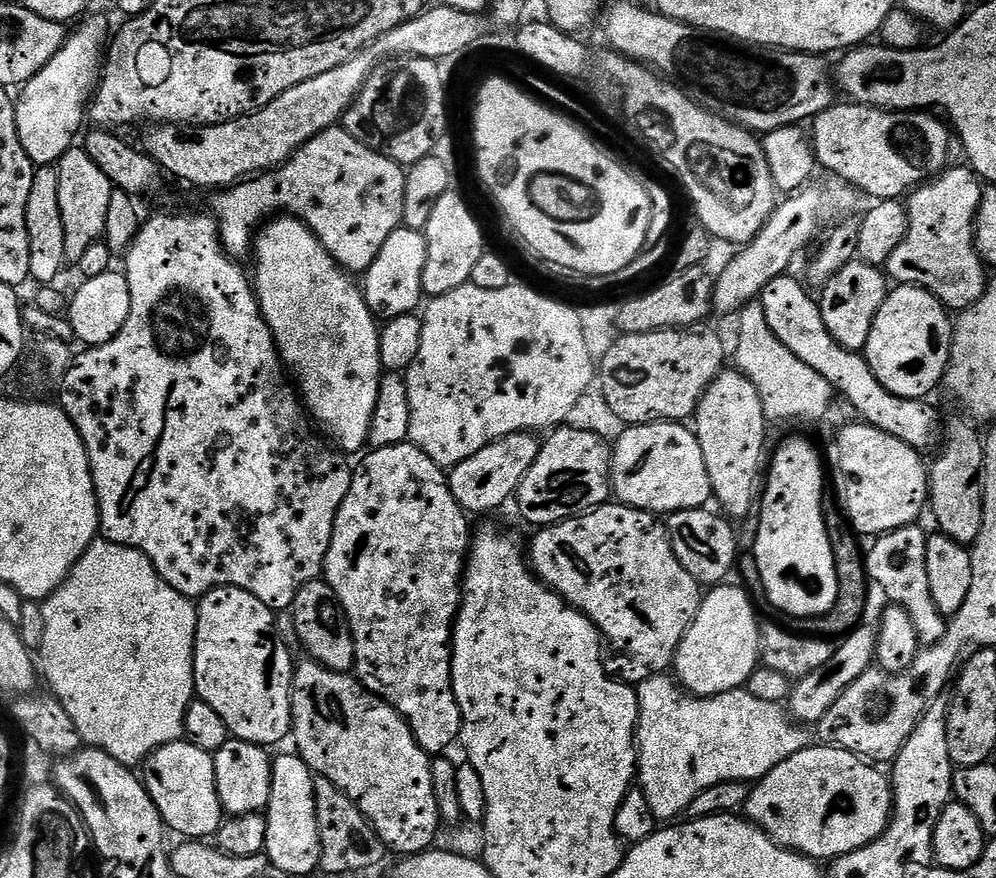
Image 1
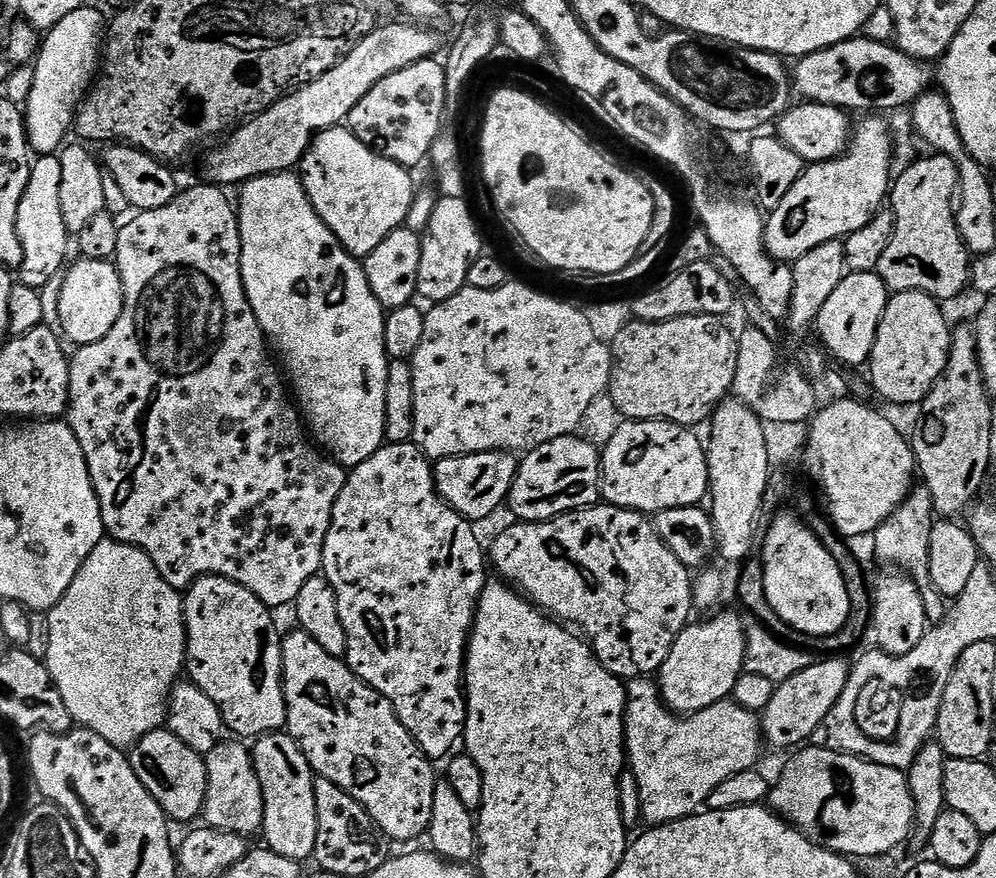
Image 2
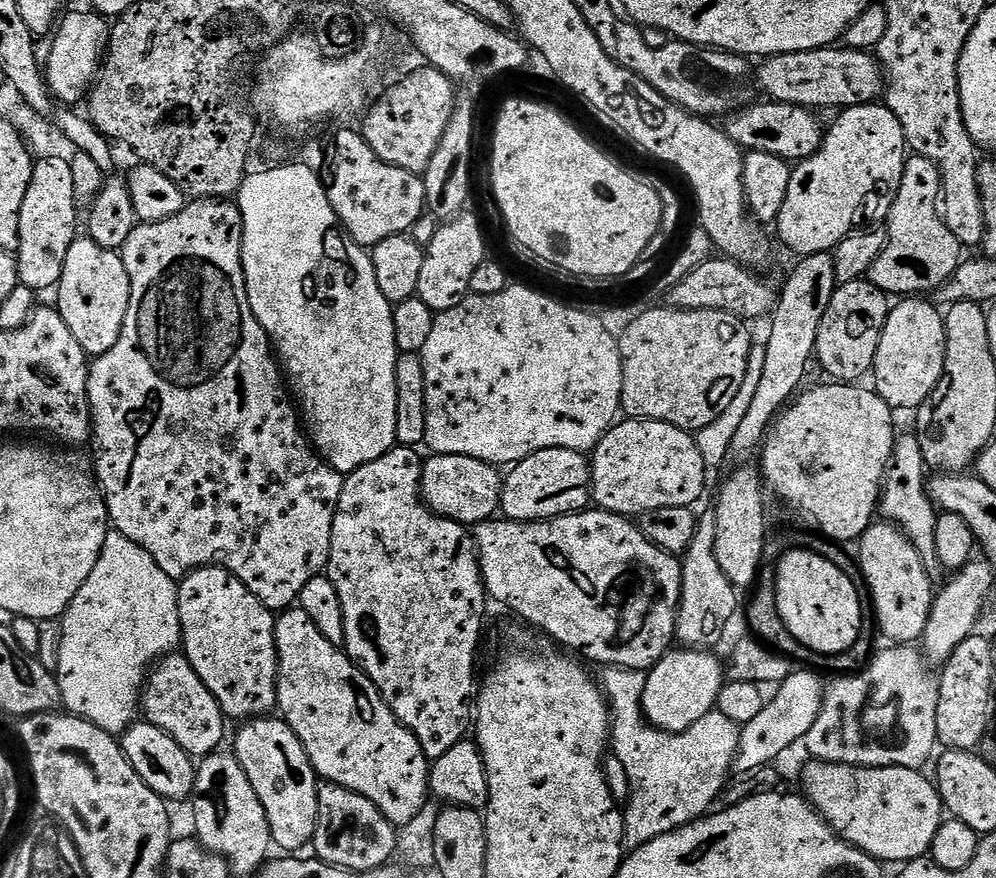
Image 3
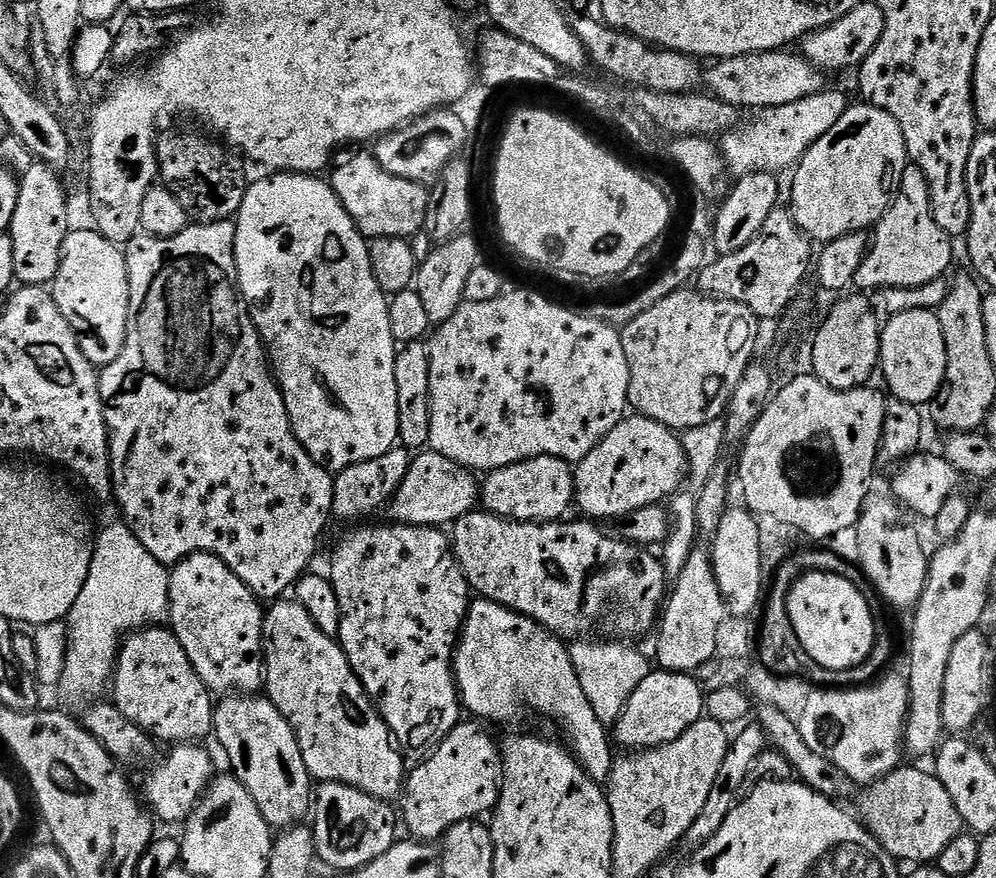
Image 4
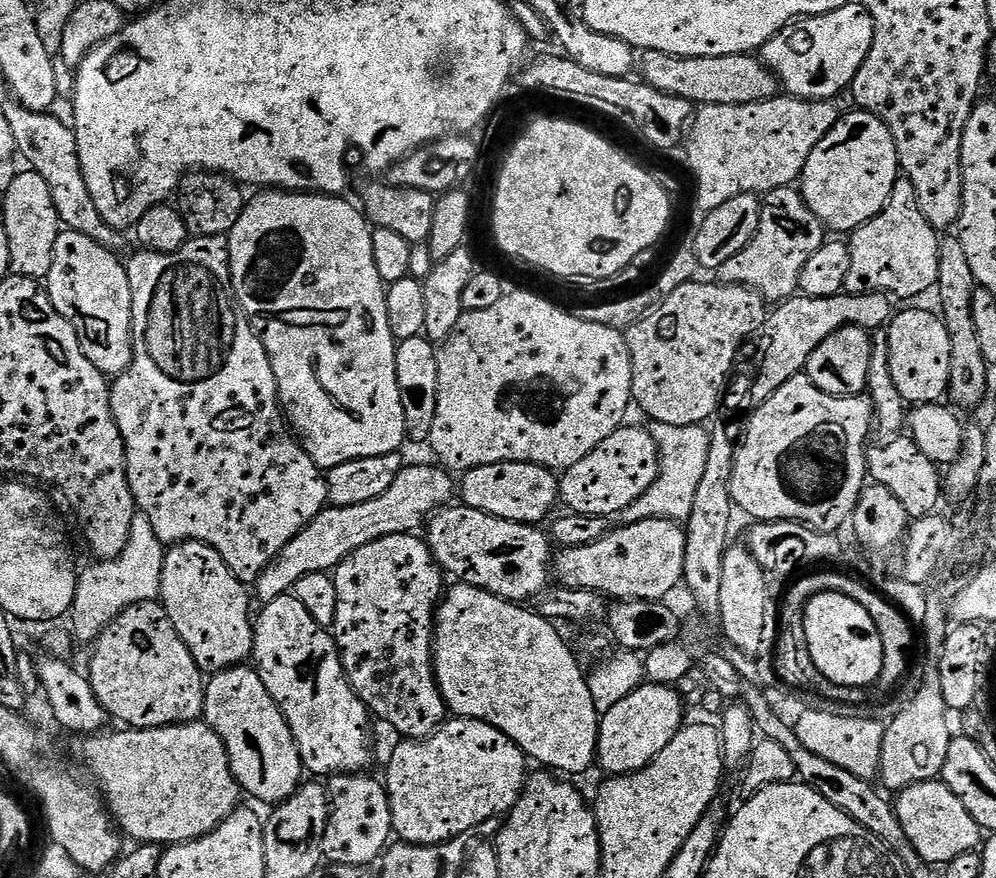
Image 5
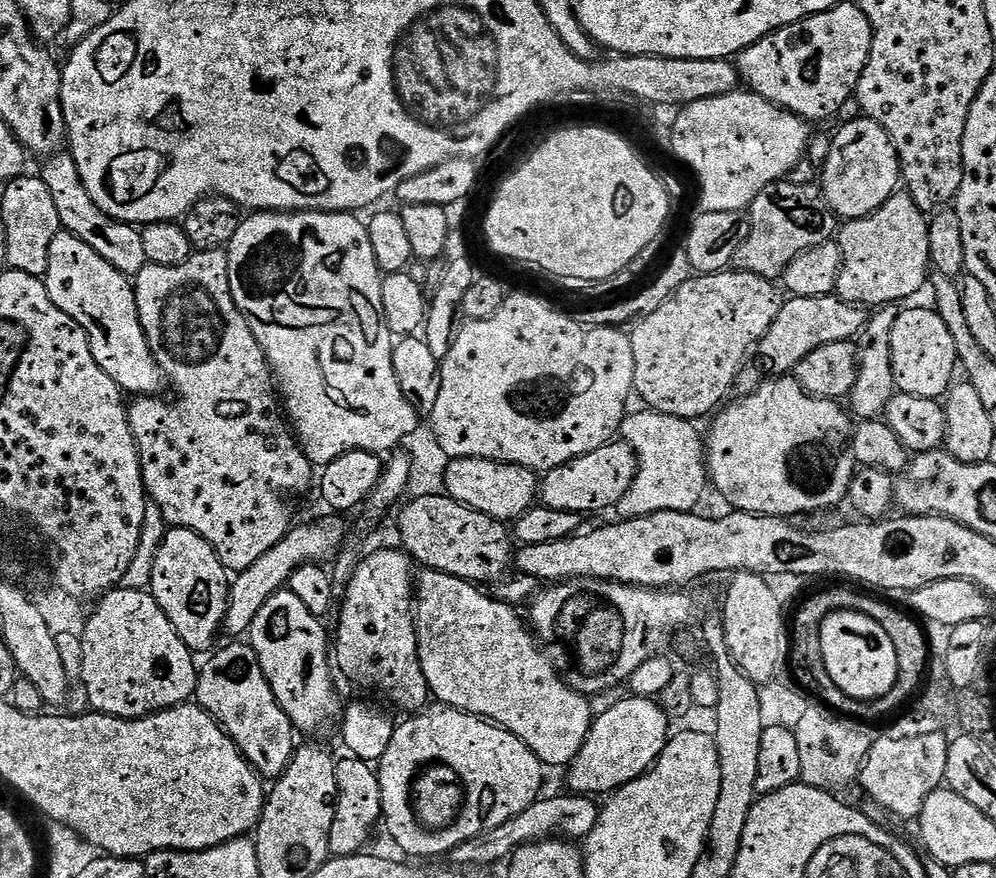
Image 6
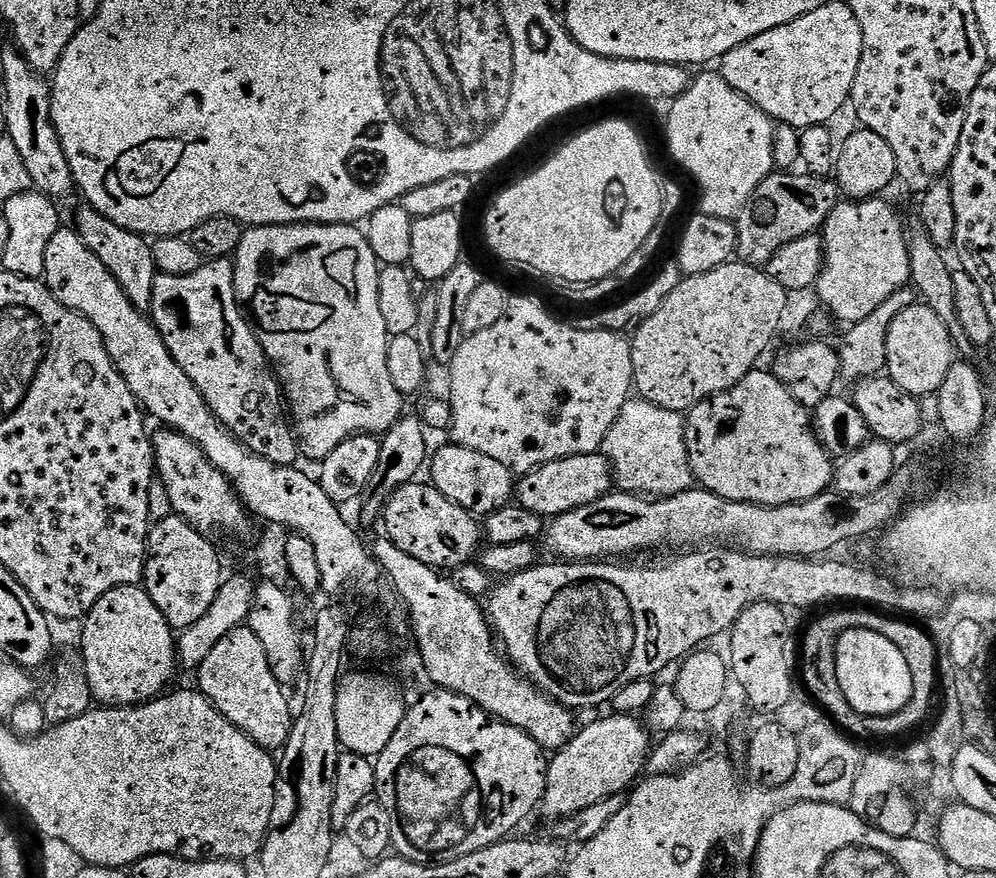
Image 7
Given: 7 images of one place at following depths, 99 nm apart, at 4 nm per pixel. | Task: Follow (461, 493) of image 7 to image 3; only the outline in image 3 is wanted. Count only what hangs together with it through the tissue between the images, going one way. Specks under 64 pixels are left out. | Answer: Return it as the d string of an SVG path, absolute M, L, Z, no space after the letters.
M547 448L546 450L538 450L534 454L530 454L525 460L519 460L507 469L506 475L502 480L500 490L500 506L499 511L510 520L552 520L555 516L569 516L572 512L583 512L589 507L592 500L592 469L590 460L585 453L575 452L574 450L566 450L565 448Z

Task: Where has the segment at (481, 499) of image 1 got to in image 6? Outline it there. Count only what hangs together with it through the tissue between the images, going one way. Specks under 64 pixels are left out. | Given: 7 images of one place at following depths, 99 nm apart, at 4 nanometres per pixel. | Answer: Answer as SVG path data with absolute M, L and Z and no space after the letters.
M332 516L316 520L313 524L299 524L284 535L278 546L266 550L266 554L262 554L262 558L258 558L254 566L235 573L228 590L228 613L223 627L225 633L232 635L229 637L243 637L240 635L243 632L245 635L251 629L254 618L258 618L258 610L262 610L269 598L287 585L294 570L298 570L303 564L331 561L346 544L343 522Z

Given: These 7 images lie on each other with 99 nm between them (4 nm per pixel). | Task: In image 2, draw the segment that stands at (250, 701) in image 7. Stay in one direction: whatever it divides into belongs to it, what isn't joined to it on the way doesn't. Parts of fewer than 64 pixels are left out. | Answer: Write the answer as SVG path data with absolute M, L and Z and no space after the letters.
M283 731L259 737L250 751L258 782L262 786L263 843L274 850L274 854L282 854L282 858L297 862L311 861L316 855L318 814L314 802L314 773L306 754L302 754L295 740Z

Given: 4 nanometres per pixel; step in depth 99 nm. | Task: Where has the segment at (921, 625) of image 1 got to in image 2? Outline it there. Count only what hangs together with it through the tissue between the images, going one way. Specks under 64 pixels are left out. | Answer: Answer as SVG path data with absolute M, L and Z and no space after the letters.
M923 486L913 487L908 497L878 526L870 543L876 556L884 564L897 564L899 571L908 575L918 586L918 594L922 594L922 610L926 610L926 618L930 622L944 619L949 612L946 597L934 586L934 578L930 578L930 530L934 523L934 509L930 490Z

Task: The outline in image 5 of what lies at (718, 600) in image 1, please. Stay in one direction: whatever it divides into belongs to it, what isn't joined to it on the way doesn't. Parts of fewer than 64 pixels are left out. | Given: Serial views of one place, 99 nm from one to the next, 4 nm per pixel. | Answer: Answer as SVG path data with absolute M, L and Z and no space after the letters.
M644 682L641 688L633 687L618 706L603 713L600 719L600 737L597 739L595 763L608 776L629 776L642 770L685 727L686 705L675 687L667 684Z

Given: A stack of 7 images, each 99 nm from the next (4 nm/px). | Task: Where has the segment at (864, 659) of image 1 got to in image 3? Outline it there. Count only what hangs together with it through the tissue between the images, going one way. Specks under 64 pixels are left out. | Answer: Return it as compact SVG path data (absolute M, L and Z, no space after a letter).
M793 670L783 682L771 693L765 703L762 714L757 714L749 724L740 730L740 741L736 751L736 761L732 763L732 772L739 774L758 770L762 766L776 762L783 752L788 752L796 743L805 739L807 732L818 718L822 710L825 681L820 681L817 673L812 670Z

